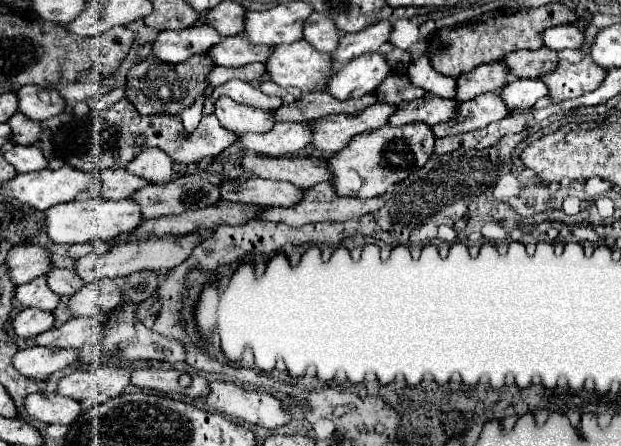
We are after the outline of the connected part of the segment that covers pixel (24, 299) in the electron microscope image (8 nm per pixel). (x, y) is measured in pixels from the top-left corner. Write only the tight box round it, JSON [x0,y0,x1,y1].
[16,275,60,311]

